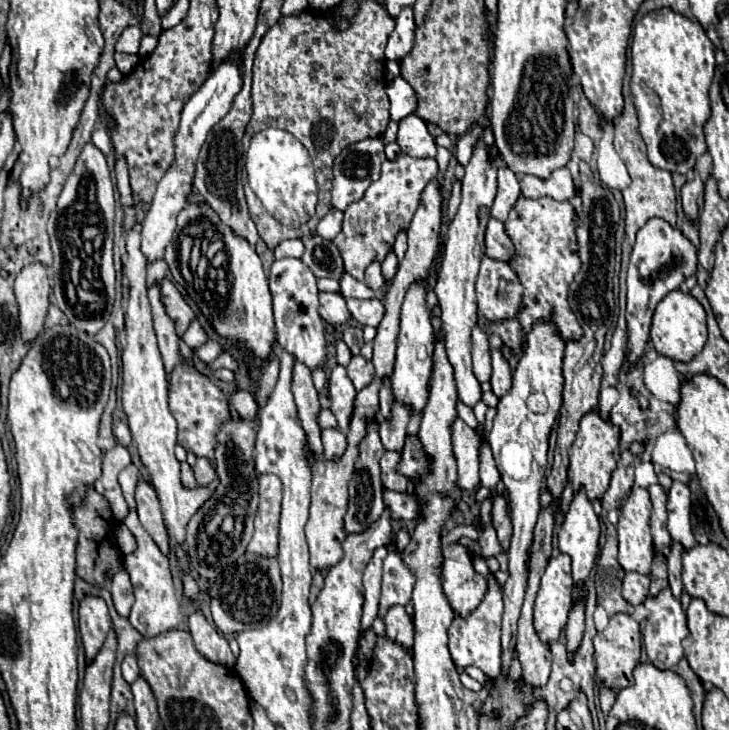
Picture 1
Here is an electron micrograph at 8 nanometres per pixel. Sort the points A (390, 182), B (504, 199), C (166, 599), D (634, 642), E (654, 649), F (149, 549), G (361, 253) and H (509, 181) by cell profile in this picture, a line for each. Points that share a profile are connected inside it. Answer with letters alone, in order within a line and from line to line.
A G
B H
C F
D
E

